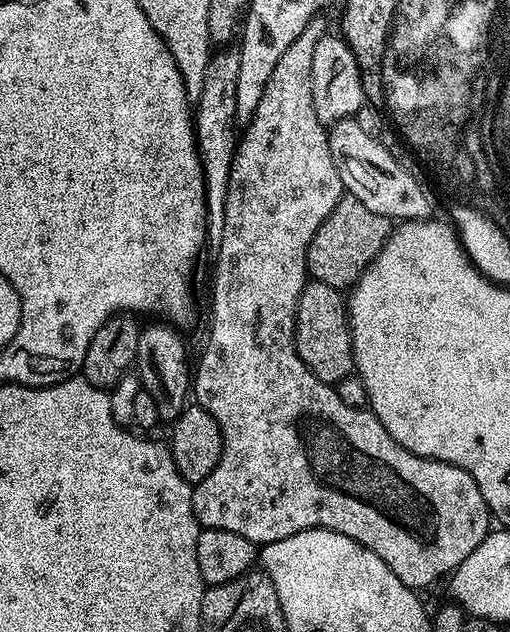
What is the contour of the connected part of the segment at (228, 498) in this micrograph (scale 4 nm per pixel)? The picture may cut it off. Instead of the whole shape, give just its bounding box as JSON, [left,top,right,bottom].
[191,19,493,591]

